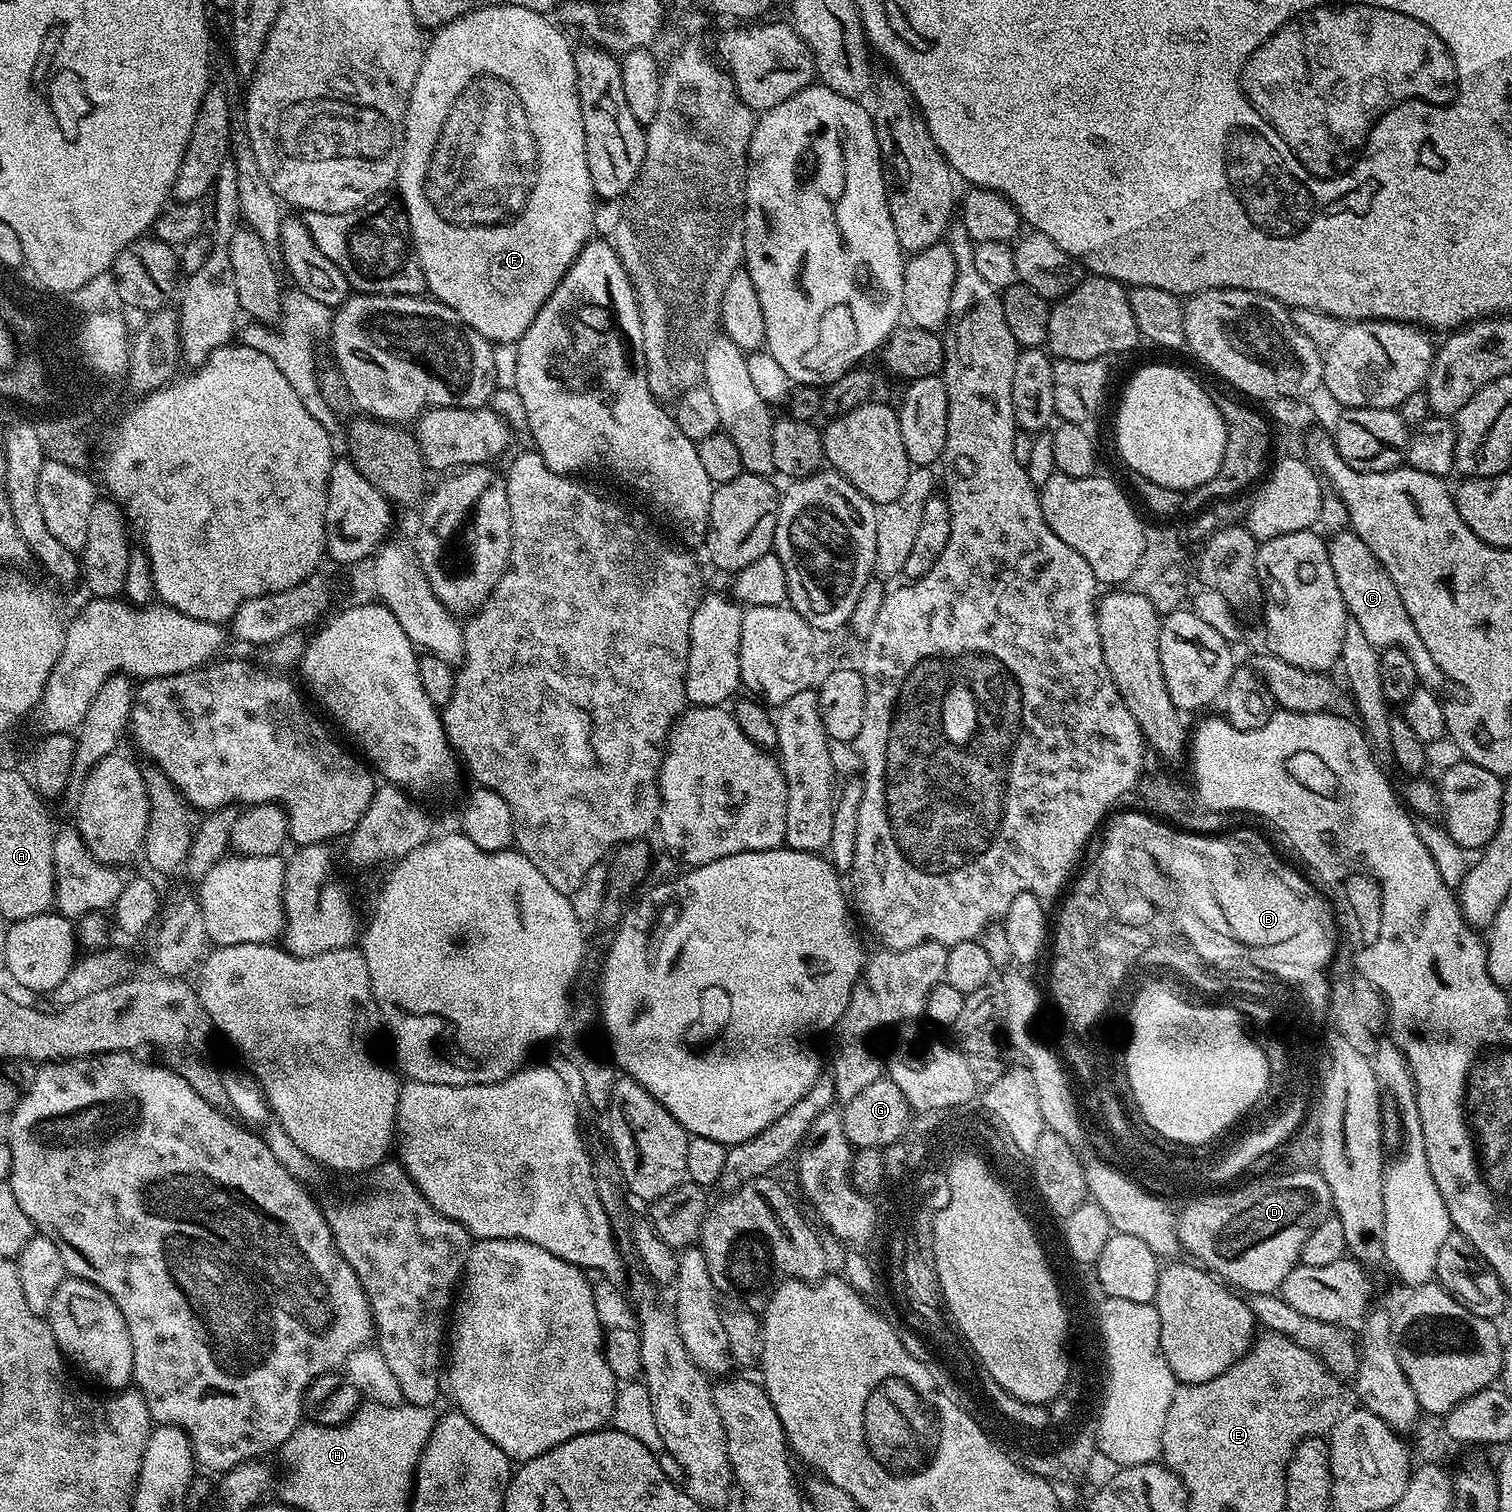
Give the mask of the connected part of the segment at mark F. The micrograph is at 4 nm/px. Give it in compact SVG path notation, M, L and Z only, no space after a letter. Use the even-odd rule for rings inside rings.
M496 2L486 5L485 8L473 7L471 12L462 14L462 18L454 18L454 22L435 29L427 41L424 61L418 70L418 78L414 82L414 90L410 90L410 102L406 106L404 145L395 183L398 188L400 184L398 196L404 205L404 211L408 213L411 241L416 247L427 291L435 299L450 306L458 319L496 344L516 342L522 334L526 334L538 310L542 310L560 279L575 262L576 255L593 235L594 193L586 158L586 134L582 126L582 110L578 98L574 48L573 45L568 45L567 38L563 36L565 33L548 20L551 19L543 12L522 10L522 6L506 6L503 2Z

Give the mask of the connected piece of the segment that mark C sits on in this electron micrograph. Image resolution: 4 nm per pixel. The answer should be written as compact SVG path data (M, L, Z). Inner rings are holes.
M1340 530L1335 533L1333 540L1327 541L1330 554L1330 566L1334 566L1334 578L1338 578L1338 586L1342 590L1344 605L1348 607L1348 615L1362 626L1362 634L1370 638L1370 642L1377 649L1401 648L1410 654L1414 661L1414 670L1418 670L1421 685L1433 690L1440 690L1446 684L1446 677L1442 666L1434 662L1430 650L1426 650L1426 642L1422 642L1421 635L1406 614L1406 606L1402 606L1402 594L1398 594L1398 586L1390 578L1390 574L1374 558L1370 546L1358 538L1358 534L1351 530Z

